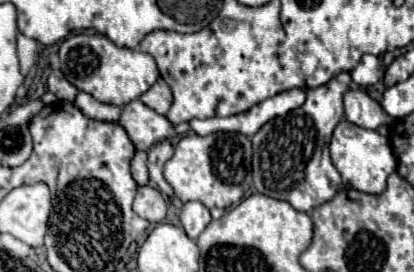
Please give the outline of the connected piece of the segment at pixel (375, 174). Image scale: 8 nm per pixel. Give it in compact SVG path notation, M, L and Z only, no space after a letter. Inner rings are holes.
M341 121L337 125L329 149L333 165L341 173L343 183L369 195L381 195L387 189L387 177L397 171L397 157L393 153L389 137L381 135L379 131L363 129L349 121Z

